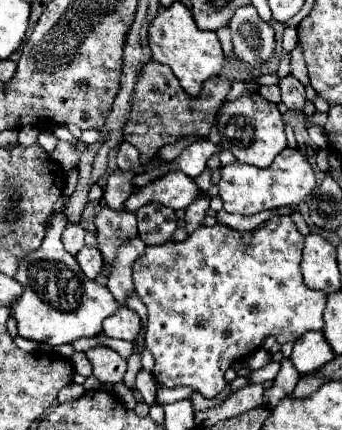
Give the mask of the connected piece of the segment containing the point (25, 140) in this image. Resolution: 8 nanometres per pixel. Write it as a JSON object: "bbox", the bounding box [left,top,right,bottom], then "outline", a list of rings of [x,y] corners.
{"bbox":[18,126,40,146],"outline":[[[20,126],[20,134],[18,134],[18,142],[22,146],[32,146],[38,140],[40,130],[36,126]]]}

